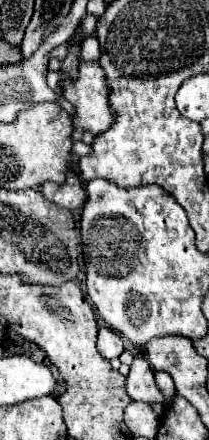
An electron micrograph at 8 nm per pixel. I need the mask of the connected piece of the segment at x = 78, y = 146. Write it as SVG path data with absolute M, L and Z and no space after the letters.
M74 132L72 136L73 146L72 152L74 155L78 157L89 155L92 151L91 146L85 144L82 141L82 133L81 132Z

